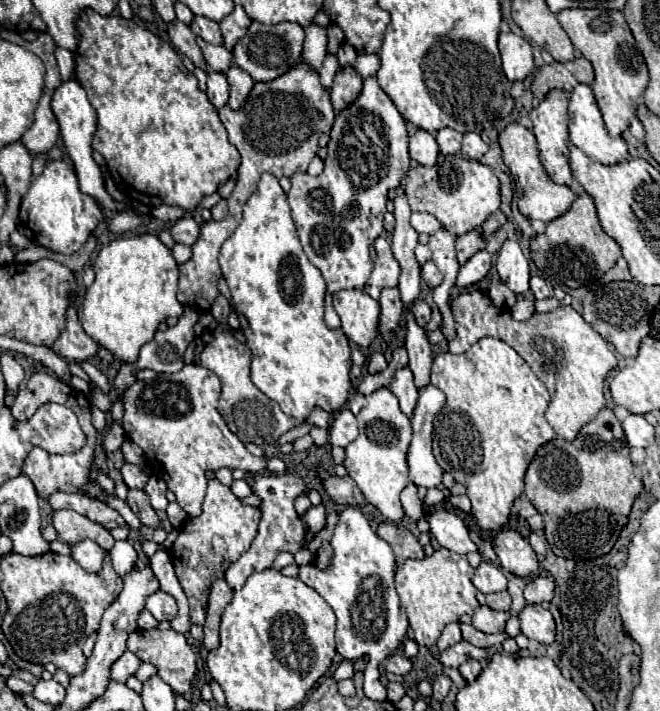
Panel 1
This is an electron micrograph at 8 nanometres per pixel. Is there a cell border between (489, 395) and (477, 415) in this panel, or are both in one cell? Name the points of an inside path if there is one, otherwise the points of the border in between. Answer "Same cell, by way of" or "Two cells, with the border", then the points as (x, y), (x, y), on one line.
Same cell, by way of (479, 406)

